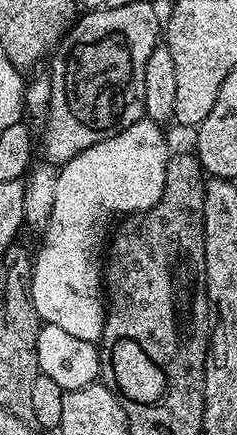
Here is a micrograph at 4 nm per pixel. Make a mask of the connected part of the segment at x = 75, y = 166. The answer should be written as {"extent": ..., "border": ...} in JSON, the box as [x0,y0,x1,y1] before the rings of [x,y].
{"extent":[31,119,169,344],"border":[[[138,119],[129,129],[77,153],[58,168],[53,213],[41,235],[47,244],[33,255],[31,300],[43,323],[57,325],[81,341],[98,344],[102,340],[107,312],[101,260],[107,226],[114,215],[126,217],[147,211],[161,201],[169,158],[163,131],[152,119]]]}

